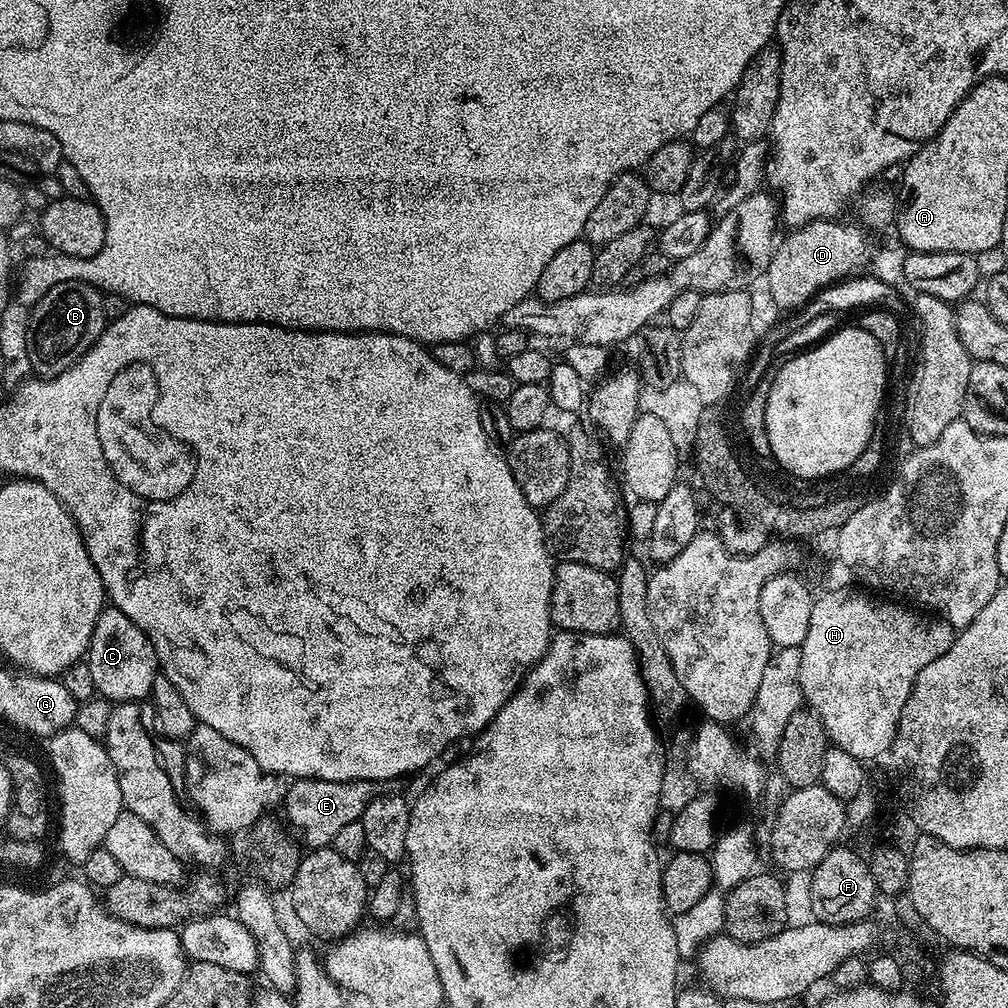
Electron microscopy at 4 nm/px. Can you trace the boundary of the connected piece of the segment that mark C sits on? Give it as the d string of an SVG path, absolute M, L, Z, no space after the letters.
M111 606L98 614L94 634L88 643L86 663L90 666L97 693L109 702L143 701L151 693L154 678L158 675L156 651L146 634L138 630L122 610Z

